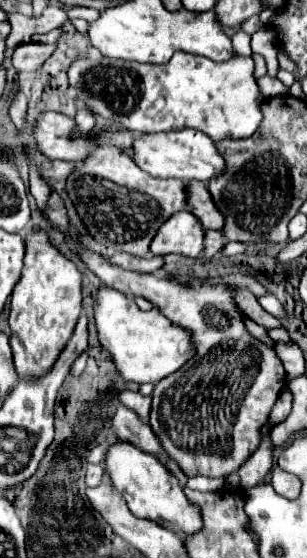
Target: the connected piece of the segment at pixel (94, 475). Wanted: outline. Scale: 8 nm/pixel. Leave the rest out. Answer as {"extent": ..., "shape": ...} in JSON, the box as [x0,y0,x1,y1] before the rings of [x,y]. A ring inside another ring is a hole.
{"extent":[87,465,103,487],"shape":[[[89,465],[87,467],[87,485],[97,487],[103,479],[103,467],[101,465]]]}

